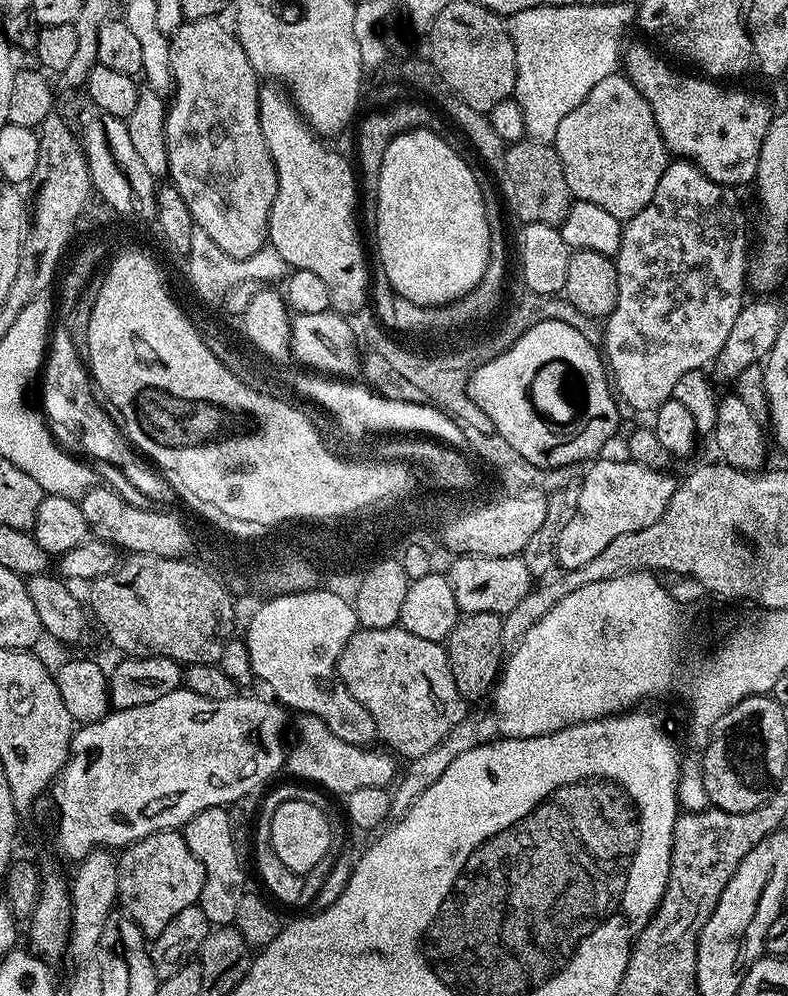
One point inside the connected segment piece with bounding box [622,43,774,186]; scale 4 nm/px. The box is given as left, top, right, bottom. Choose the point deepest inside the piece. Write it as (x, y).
(720, 129)

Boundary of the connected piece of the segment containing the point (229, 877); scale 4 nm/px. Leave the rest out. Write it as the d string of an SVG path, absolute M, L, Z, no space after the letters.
M227 807L207 808L183 826L186 846L202 862L204 867L204 885L200 895L199 906L202 914L206 914L209 925L228 926L238 914L238 902L246 891L244 885L244 868L242 858L234 851L234 838L230 838L230 814Z

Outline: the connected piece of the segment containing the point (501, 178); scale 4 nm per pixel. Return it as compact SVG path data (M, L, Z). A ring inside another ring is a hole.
M523 139L509 144L504 150L504 164L498 171L498 184L507 211L525 224L551 224L558 226L573 202L570 186L566 186L566 174L562 174L562 162L552 144Z

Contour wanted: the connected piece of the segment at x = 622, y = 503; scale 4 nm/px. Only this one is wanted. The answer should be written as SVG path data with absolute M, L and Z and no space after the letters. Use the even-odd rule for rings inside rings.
M627 458L599 460L587 465L588 472L586 468L578 484L578 510L574 510L574 518L570 518L558 537L556 563L561 569L591 562L614 538L654 526L668 509L678 483L677 477L667 476L667 471L644 468Z

